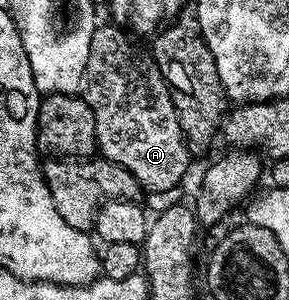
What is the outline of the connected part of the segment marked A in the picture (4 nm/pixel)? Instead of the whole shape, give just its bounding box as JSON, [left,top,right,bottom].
[82,25,190,194]

